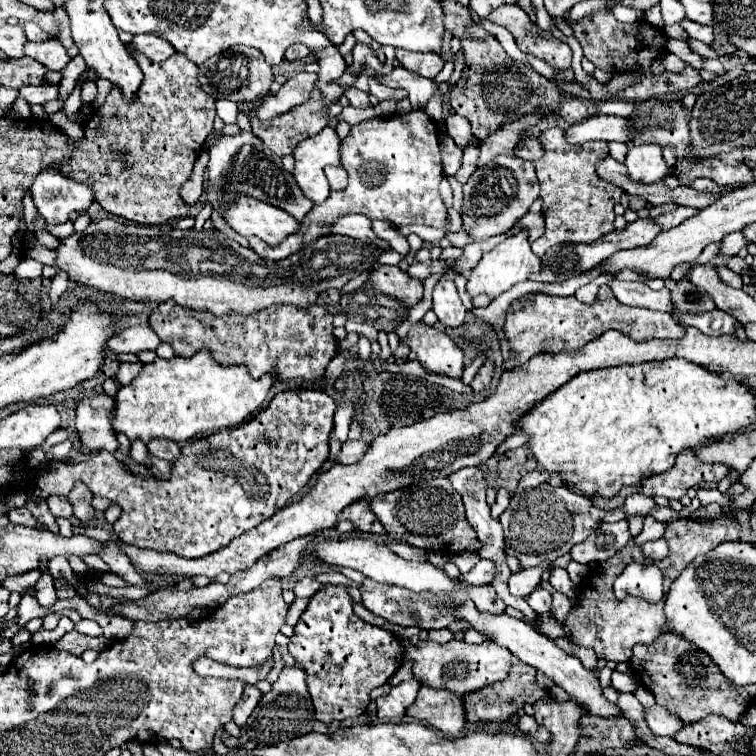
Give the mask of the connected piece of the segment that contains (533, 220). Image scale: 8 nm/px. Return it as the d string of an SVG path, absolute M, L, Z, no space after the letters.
M526 214L518 222L518 232L520 230L528 230L528 240L534 242L544 232L544 218L542 218L542 214Z

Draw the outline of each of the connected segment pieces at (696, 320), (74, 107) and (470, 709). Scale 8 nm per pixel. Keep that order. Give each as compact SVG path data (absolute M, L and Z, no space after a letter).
M714 308L712 312L704 312L700 316L684 316L682 324L684 326L694 326L708 336L734 334L734 318L728 312L718 310L718 308Z
M80 78L77 80L76 86L71 93L71 96L69 96L63 106L64 111L66 112L68 118L70 118L71 122L75 122L74 116L82 105L81 96L79 96L79 94L81 91L81 86L84 82L85 81Z
M514 660L512 662L512 668L510 668L510 676L508 680L500 682L500 684L490 684L488 688L480 688L468 696L464 696L464 708L466 708L466 720L468 722L506 722L514 712L522 710L524 704L534 704L536 700L544 698L544 690L536 684L536 670L526 666L526 664L520 664L520 660Z

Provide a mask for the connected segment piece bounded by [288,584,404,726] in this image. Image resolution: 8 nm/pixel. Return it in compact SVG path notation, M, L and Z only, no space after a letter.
M330 584L318 590L300 616L288 644L294 660L308 674L306 682L314 702L316 720L326 726L334 720L342 722L366 712L370 704L370 690L386 684L404 660L400 638L356 616L352 610L354 600L348 590L350 586L346 584Z

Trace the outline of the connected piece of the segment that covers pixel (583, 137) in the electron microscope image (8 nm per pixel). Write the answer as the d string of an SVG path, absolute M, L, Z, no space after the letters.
M590 116L584 124L574 124L566 128L566 142L584 144L588 140L604 140L604 142L630 142L630 134L626 132L628 122L620 116Z

